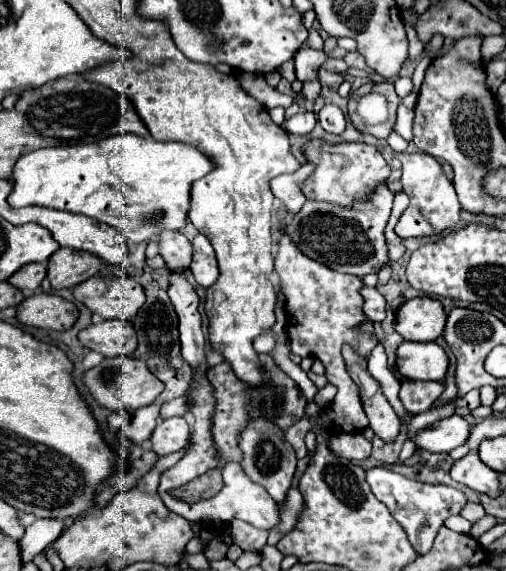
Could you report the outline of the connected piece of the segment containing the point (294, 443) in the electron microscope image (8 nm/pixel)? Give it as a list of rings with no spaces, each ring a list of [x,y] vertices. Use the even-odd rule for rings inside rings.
[[[303,417],[301,421],[297,421],[289,431],[285,431],[285,439],[287,439],[287,435],[289,435],[289,443],[291,443],[291,447],[295,449],[295,453],[297,453],[297,459],[303,459],[305,457],[305,433],[307,431],[311,431],[311,421],[307,419],[307,417]]]

